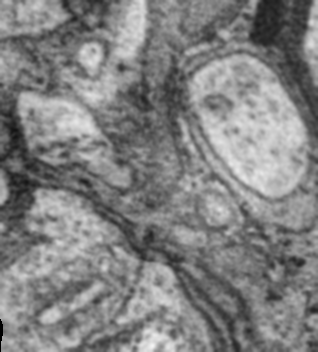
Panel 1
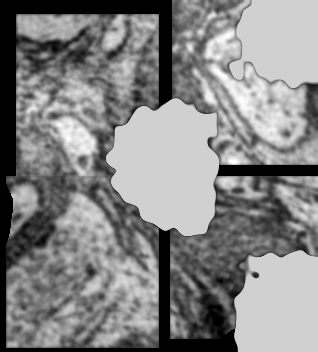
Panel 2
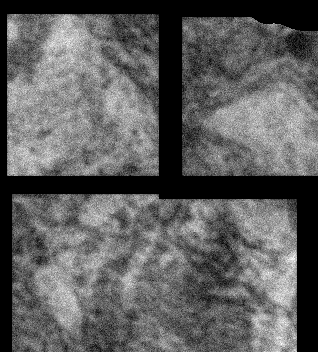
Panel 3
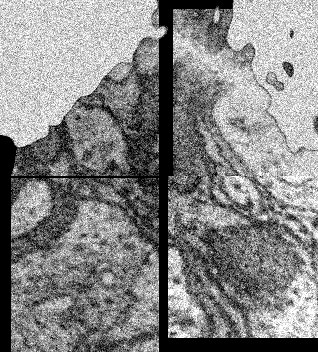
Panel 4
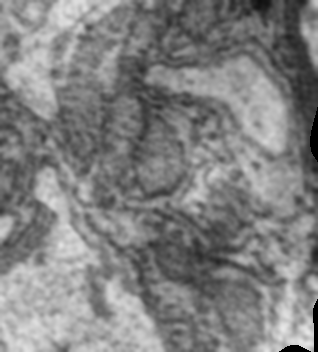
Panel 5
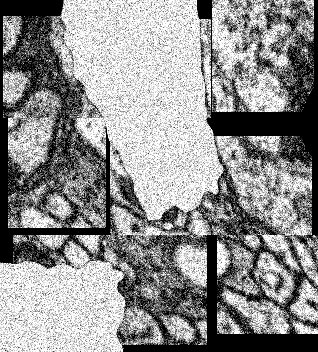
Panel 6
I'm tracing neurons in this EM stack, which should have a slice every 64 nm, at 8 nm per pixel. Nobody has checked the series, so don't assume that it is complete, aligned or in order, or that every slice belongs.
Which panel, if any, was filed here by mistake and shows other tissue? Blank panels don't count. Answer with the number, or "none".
6

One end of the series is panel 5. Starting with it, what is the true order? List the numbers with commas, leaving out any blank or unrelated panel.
5, 3, 2, 4, 1

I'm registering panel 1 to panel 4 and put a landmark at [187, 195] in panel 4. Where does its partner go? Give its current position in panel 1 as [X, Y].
[161, 214]

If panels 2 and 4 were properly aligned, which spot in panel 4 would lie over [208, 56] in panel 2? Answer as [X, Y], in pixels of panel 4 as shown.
[213, 112]

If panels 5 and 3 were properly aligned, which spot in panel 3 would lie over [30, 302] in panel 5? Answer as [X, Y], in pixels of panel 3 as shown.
[17, 126]

